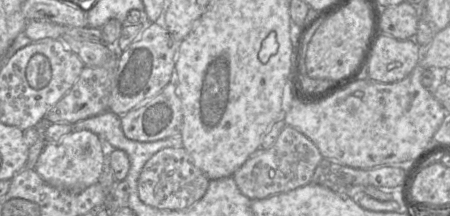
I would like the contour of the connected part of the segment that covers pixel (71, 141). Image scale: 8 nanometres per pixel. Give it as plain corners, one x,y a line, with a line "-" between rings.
73,130
56,142
48,142
34,169
49,185
69,192
80,192
99,181
104,159
105,146
98,135
89,130

